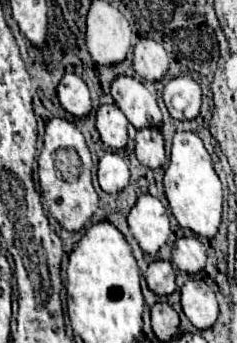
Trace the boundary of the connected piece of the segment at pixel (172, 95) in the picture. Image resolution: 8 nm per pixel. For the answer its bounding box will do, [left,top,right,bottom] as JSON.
[164,77,202,119]

